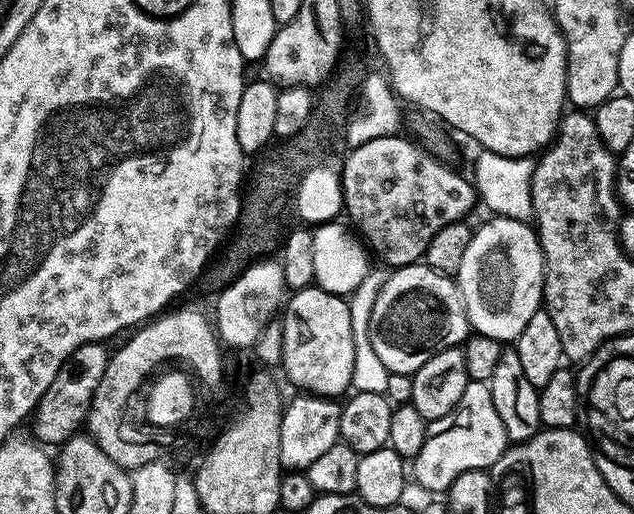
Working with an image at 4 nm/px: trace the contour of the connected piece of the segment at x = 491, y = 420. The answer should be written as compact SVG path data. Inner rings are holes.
M469 382L460 396L460 404L448 416L429 423L424 448L412 459L412 478L426 490L449 491L450 486L464 472L489 471L508 448L506 429L492 404L492 392L484 382Z

